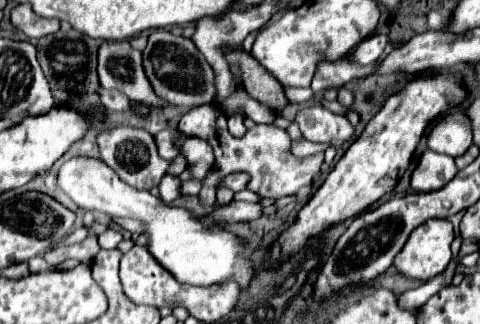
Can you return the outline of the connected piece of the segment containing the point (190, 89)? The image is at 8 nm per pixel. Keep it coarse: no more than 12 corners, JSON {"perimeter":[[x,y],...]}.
{"perimeter":[[154,31],[142,51],[158,97],[212,103],[212,67],[190,37]]}

